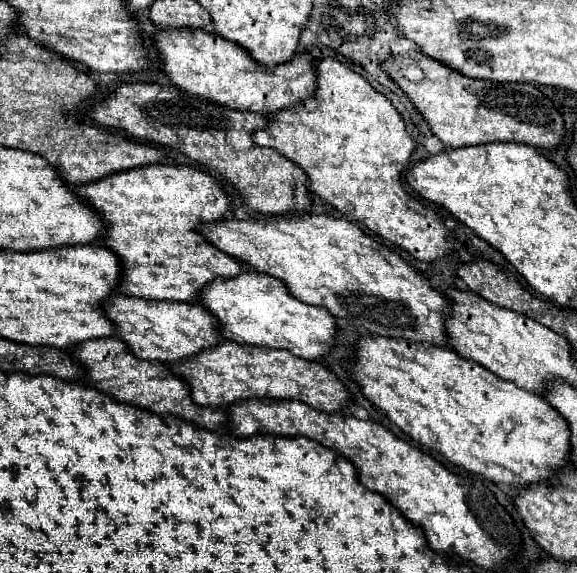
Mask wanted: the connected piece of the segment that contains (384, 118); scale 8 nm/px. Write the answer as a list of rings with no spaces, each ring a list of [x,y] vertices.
[[[320,58],[316,62],[316,84],[318,88],[312,98],[306,98],[292,108],[268,114],[268,124],[252,134],[254,144],[274,148],[298,164],[308,178],[306,186],[312,194],[320,196],[352,220],[362,222],[370,232],[410,252],[416,260],[430,262],[448,254],[454,246],[454,240],[450,238],[444,220],[434,210],[422,206],[416,198],[412,198],[400,180],[402,172],[408,168],[406,162],[414,152],[416,142],[406,132],[404,122],[392,102],[376,92],[368,80],[334,58]]]

